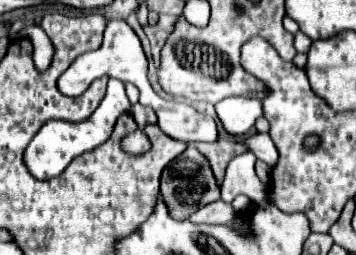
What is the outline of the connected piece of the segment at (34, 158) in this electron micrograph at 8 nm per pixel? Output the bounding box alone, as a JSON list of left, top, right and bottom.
[24,78,130,180]

